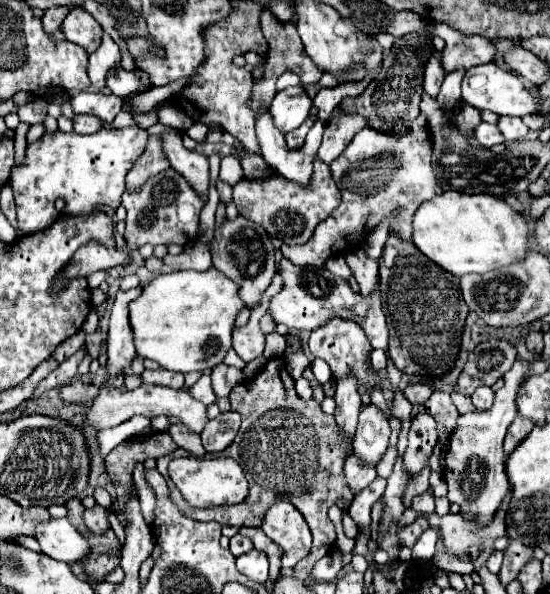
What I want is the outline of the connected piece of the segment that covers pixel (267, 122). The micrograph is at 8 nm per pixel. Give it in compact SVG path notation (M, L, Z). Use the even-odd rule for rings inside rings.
M261 110L257 114L257 138L261 144L261 152L265 162L283 178L309 188L313 176L313 160L317 158L325 126L317 120L309 130L303 146L295 154L287 148L283 132L273 126L269 110Z

